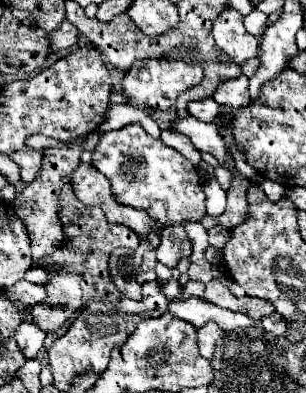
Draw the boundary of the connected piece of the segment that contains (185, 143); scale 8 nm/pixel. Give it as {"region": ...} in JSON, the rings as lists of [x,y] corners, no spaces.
{"region":[[[163,130],[161,140],[165,142],[165,146],[171,146],[171,148],[175,148],[177,152],[181,152],[189,162],[193,162],[193,164],[199,164],[199,162],[201,162],[201,156],[199,156],[197,148],[191,144],[191,140],[187,138],[187,136],[171,130]]]}

